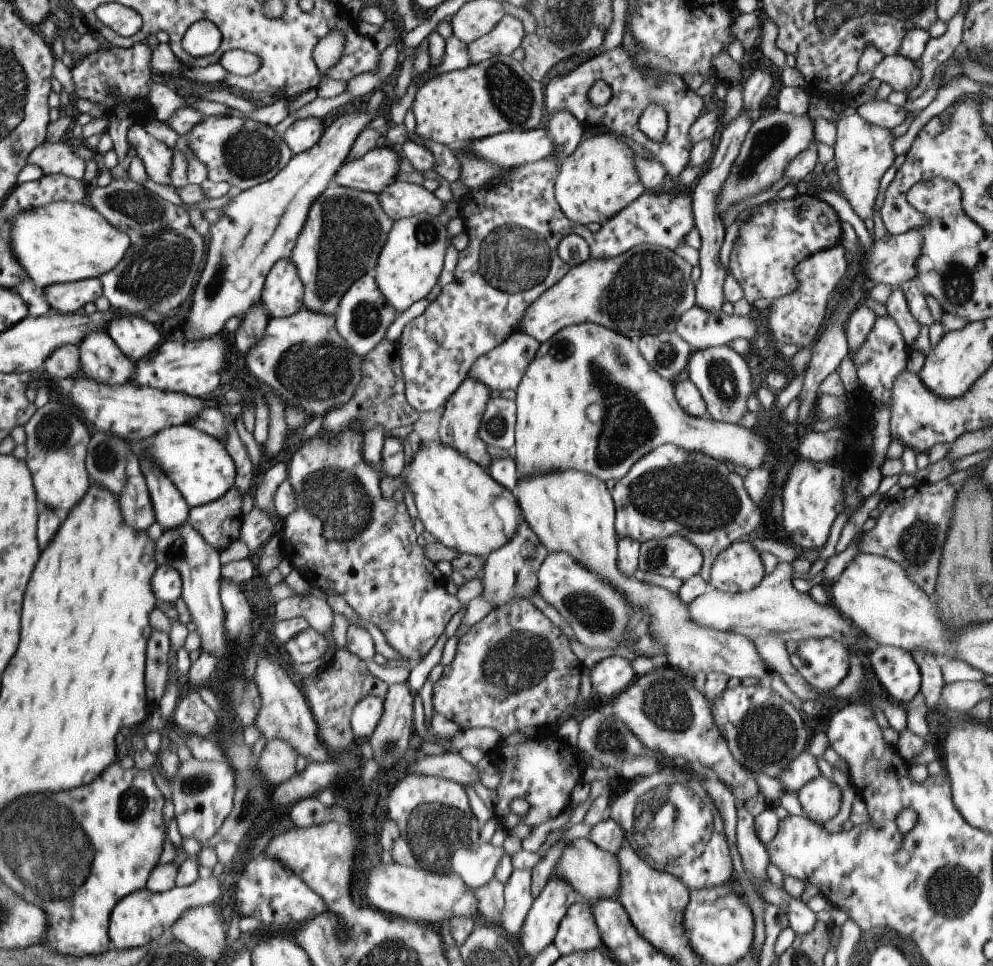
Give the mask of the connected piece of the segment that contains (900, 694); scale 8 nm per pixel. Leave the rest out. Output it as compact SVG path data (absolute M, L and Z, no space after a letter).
M880 645L871 652L870 664L890 699L909 703L921 690L920 669L911 652Z

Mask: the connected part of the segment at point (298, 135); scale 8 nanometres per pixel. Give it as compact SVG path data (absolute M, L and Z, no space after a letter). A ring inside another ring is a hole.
M308 116L308 118L296 120L289 128L286 128L282 138L288 144L292 154L297 155L314 148L320 142L324 129L322 119Z

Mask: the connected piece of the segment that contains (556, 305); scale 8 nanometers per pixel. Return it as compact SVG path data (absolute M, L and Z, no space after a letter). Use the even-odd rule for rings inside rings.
M658 245L630 248L616 258L588 258L532 302L522 330L538 342L550 340L569 326L598 323L637 343L643 336L672 332L682 314L695 305L692 268L674 250Z

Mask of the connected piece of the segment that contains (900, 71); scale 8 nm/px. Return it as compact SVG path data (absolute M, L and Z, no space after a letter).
M900 52L886 55L884 59L871 71L873 78L890 84L893 90L900 90L908 94L916 92L921 86L922 68L919 60L910 60Z

